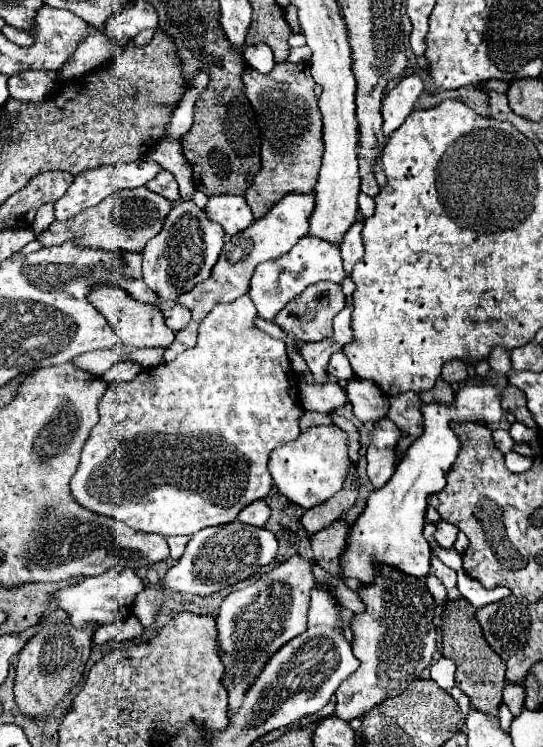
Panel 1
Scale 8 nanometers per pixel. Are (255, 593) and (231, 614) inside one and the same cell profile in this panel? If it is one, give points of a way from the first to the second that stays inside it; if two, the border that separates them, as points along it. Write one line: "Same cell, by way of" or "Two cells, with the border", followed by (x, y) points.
Same cell, by way of (239, 601)

